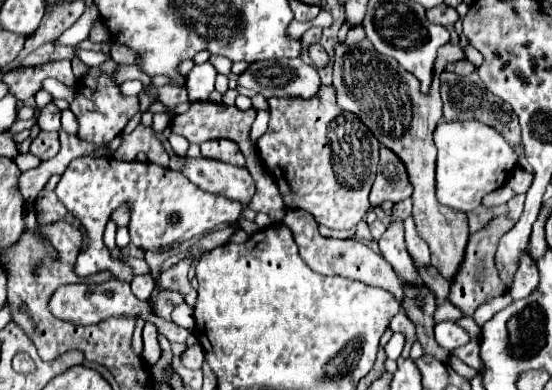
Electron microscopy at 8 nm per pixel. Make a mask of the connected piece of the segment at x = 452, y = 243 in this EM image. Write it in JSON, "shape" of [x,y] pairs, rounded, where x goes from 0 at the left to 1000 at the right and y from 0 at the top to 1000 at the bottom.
{"shape":[[[667,100],[641,121],[609,115],[609,136],[601,151],[601,223],[612,238],[612,274],[649,295],[652,310],[681,346],[681,356],[728,408],[739,438],[739,459],[750,479],[746,551],[754,567],[754,587],[783,644],[783,679],[808,715],[819,715],[830,700],[841,664],[841,638],[848,628],[848,556],[841,541],[808,531],[790,510],[790,377],[783,346],[790,321],[801,310],[801,259],[793,238],[797,187],[815,156],[833,156],[841,146],[844,141],[833,115],[808,110],[804,121],[797,121],[786,167],[786,218],[779,249],[761,238],[761,213],[746,187],[725,172],[717,151],[688,141]]]}

